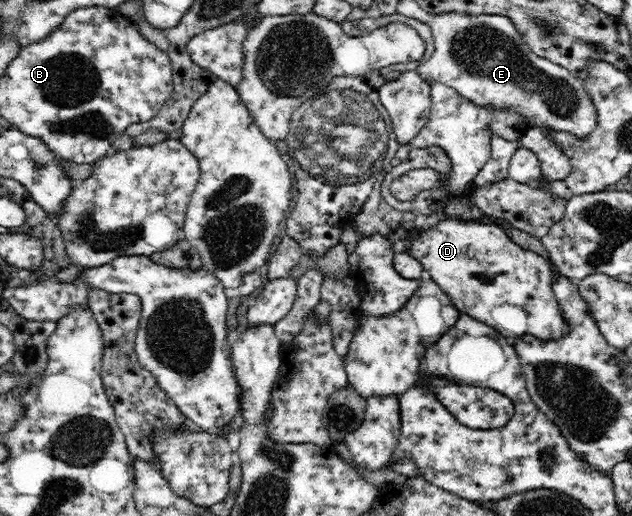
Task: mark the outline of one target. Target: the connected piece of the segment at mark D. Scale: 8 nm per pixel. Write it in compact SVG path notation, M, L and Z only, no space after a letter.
M444 214L444 219L441 219L436 227L414 237L406 251L423 265L426 276L431 277L442 288L460 313L468 314L475 320L497 329L508 339L530 334L550 341L551 338L560 338L567 333L566 319L552 292L552 281L555 280L556 274L550 270L548 259L512 242L496 223L482 225L474 221L458 221L448 219Z

